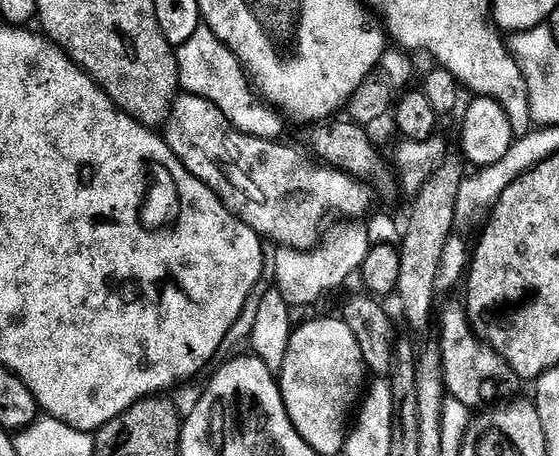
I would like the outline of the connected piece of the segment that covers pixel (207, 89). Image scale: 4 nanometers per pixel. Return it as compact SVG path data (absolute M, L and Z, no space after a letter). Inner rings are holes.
M201 24L185 45L176 49L176 58L179 85L184 93L209 100L215 107L220 108L222 114L243 134L267 141L278 141L283 136L282 126L273 124L276 113L274 109L268 105L265 107L253 102L243 102L249 94L245 87L250 87L250 75L236 54L228 49L206 24Z

